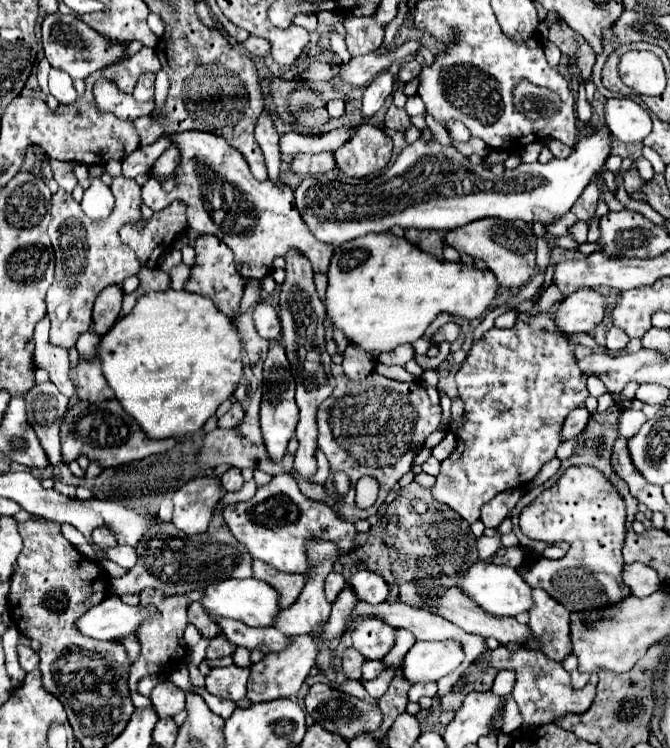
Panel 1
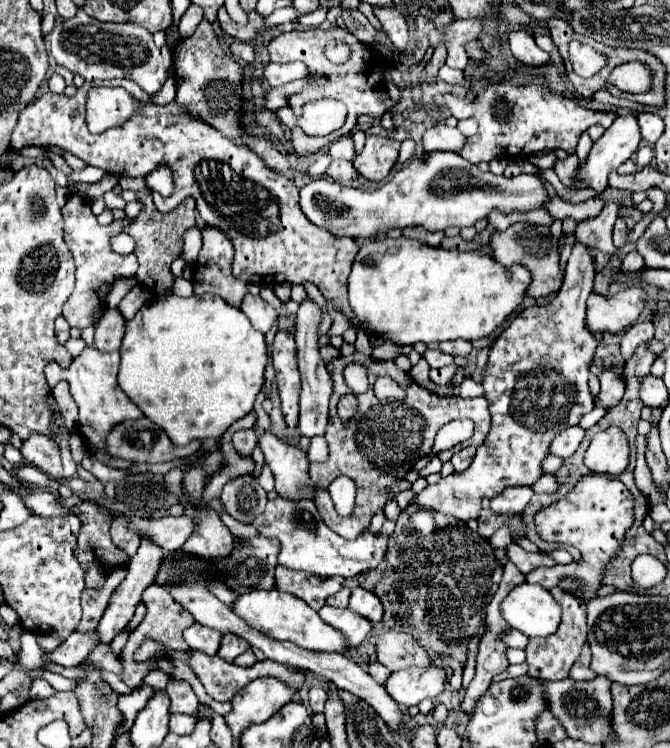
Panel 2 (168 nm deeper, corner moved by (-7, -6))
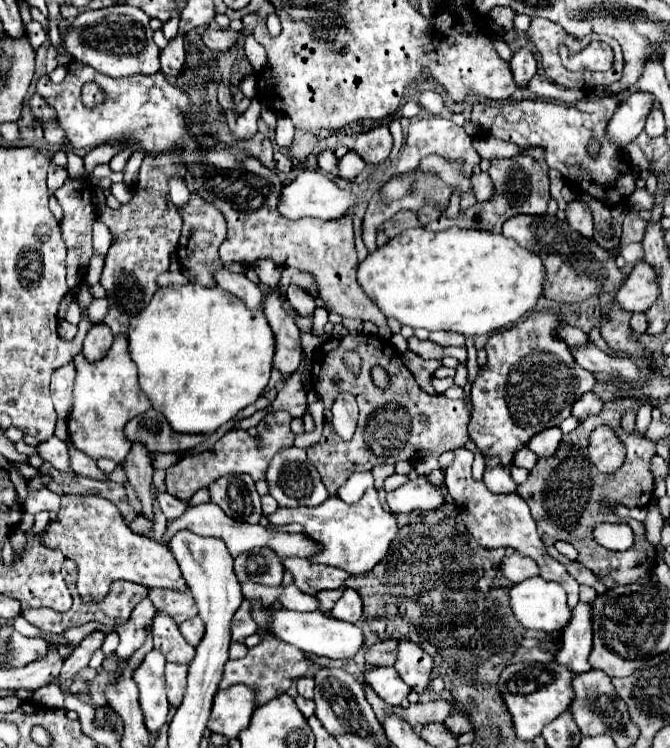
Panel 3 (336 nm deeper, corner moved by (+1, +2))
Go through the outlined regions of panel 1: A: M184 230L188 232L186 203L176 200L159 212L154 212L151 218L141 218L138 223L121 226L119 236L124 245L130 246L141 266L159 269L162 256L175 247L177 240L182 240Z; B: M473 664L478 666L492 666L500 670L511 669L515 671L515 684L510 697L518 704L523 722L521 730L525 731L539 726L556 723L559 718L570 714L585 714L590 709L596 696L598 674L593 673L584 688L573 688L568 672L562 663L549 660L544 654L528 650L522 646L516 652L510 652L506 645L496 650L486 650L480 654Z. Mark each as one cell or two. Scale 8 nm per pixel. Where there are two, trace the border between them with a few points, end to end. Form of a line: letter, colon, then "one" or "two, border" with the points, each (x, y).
A: one
B: one

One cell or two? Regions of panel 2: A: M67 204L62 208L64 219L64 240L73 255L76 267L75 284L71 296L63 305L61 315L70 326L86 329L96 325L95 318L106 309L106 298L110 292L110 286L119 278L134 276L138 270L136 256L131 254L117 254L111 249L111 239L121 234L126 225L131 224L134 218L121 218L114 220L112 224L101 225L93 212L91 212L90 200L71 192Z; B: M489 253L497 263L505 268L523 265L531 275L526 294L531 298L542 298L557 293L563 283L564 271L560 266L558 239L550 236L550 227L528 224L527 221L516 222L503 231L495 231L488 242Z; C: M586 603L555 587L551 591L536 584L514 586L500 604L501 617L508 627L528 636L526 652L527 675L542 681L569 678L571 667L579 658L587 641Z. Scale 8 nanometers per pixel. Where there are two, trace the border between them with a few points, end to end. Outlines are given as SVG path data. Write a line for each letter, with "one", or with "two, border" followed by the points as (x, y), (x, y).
A: one
B: one
C: two, border (550, 591), (552, 598), (560, 608), (559, 623), (556, 629), (546, 636), (528, 638)

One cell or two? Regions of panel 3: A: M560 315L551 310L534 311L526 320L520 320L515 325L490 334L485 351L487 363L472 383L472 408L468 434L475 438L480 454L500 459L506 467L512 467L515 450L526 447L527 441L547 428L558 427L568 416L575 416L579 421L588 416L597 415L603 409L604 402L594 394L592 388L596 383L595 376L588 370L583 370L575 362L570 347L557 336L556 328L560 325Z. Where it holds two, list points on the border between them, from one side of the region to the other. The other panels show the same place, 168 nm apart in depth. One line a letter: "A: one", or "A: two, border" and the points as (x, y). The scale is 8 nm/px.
A: two, border (591, 391), (586, 391), (574, 403), (570, 408), (570, 414)

